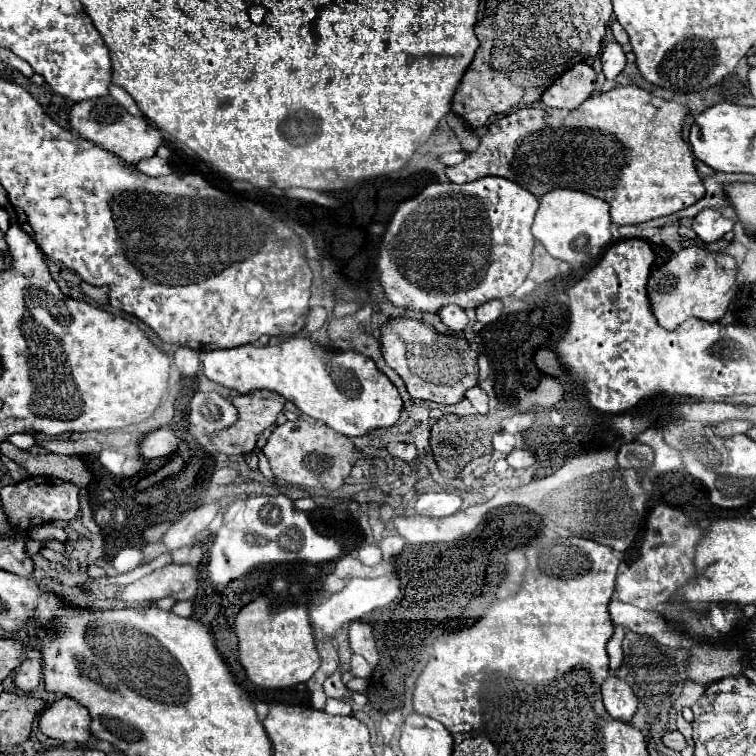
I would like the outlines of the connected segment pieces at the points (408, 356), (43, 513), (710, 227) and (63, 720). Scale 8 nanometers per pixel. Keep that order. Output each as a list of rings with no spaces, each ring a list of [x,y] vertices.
[[[391,319],[389,325],[381,329],[381,341],[385,363],[401,375],[409,395],[415,399],[457,403],[463,399],[465,389],[477,385],[479,381],[477,353],[469,347],[469,343],[465,339],[451,339],[439,335],[435,329],[421,321]]]
[[[29,477],[19,481],[19,485],[3,487],[3,513],[7,521],[23,533],[51,523],[51,521],[71,521],[79,513],[79,487],[61,481],[57,477]]]
[[[703,209],[693,219],[693,231],[705,243],[719,241],[731,229],[733,229],[733,219],[727,219],[717,209]]]
[[[67,695],[55,699],[53,705],[43,711],[39,721],[39,729],[43,735],[77,745],[83,745],[91,737],[89,725],[91,717],[87,709]]]

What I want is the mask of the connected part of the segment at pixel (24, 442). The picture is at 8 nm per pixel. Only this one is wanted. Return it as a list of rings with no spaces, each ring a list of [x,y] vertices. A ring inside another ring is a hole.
[[[13,433],[11,437],[7,437],[11,443],[15,443],[21,449],[31,449],[35,445],[35,439],[29,433]]]

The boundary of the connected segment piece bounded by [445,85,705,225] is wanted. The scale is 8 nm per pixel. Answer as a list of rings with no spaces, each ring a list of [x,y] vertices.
[[[619,85],[607,93],[591,95],[573,111],[521,107],[515,113],[493,121],[481,137],[479,147],[475,151],[463,151],[465,159],[455,167],[447,167],[445,175],[453,183],[469,183],[489,175],[505,177],[537,199],[557,187],[577,189],[605,199],[611,207],[611,221],[615,225],[637,225],[681,211],[699,201],[705,193],[693,165],[693,153],[681,137],[681,121],[685,115],[687,107],[659,99],[635,85]]]

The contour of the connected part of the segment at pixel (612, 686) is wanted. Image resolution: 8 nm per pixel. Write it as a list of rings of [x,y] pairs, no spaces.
[[[609,677],[603,683],[601,693],[603,693],[603,703],[605,703],[607,713],[617,721],[631,723],[631,719],[637,711],[637,697],[635,697],[633,689],[625,681],[621,681],[617,677]]]

